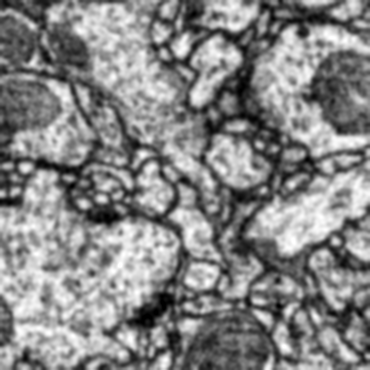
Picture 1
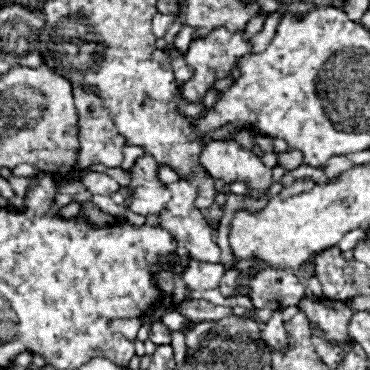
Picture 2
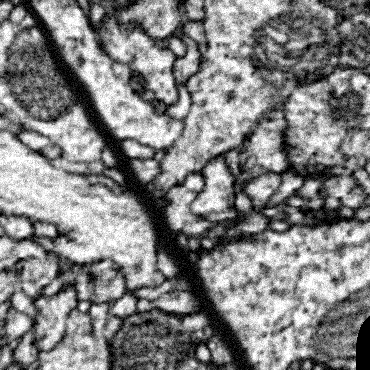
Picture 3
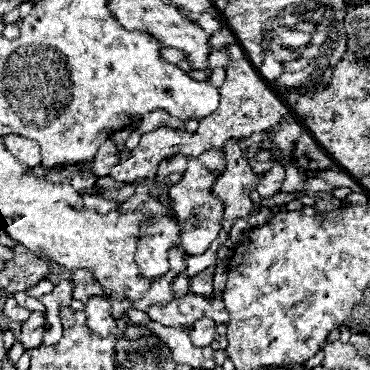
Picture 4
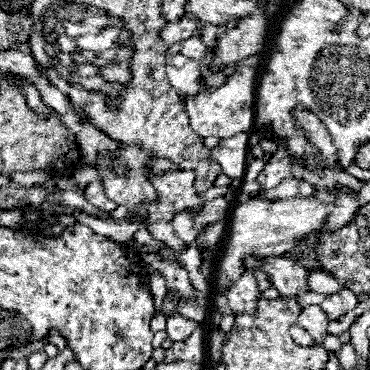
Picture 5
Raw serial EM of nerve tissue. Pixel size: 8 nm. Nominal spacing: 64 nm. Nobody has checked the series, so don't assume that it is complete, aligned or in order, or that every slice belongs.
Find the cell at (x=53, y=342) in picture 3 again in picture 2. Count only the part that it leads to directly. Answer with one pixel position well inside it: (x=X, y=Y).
(x=333, y=319)

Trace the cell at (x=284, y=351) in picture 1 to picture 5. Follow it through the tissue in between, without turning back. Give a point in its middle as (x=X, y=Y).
(x=242, y=295)

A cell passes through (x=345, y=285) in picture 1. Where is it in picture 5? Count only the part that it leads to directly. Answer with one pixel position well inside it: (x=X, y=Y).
(x=349, y=254)

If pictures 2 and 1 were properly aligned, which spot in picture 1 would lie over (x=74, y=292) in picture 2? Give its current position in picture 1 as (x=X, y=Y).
(x=73, y=292)

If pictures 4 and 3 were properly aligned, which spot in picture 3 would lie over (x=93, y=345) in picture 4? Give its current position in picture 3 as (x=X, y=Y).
(x=96, y=343)

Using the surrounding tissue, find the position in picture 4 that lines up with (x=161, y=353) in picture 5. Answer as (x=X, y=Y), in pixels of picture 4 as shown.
(x=215, y=355)

